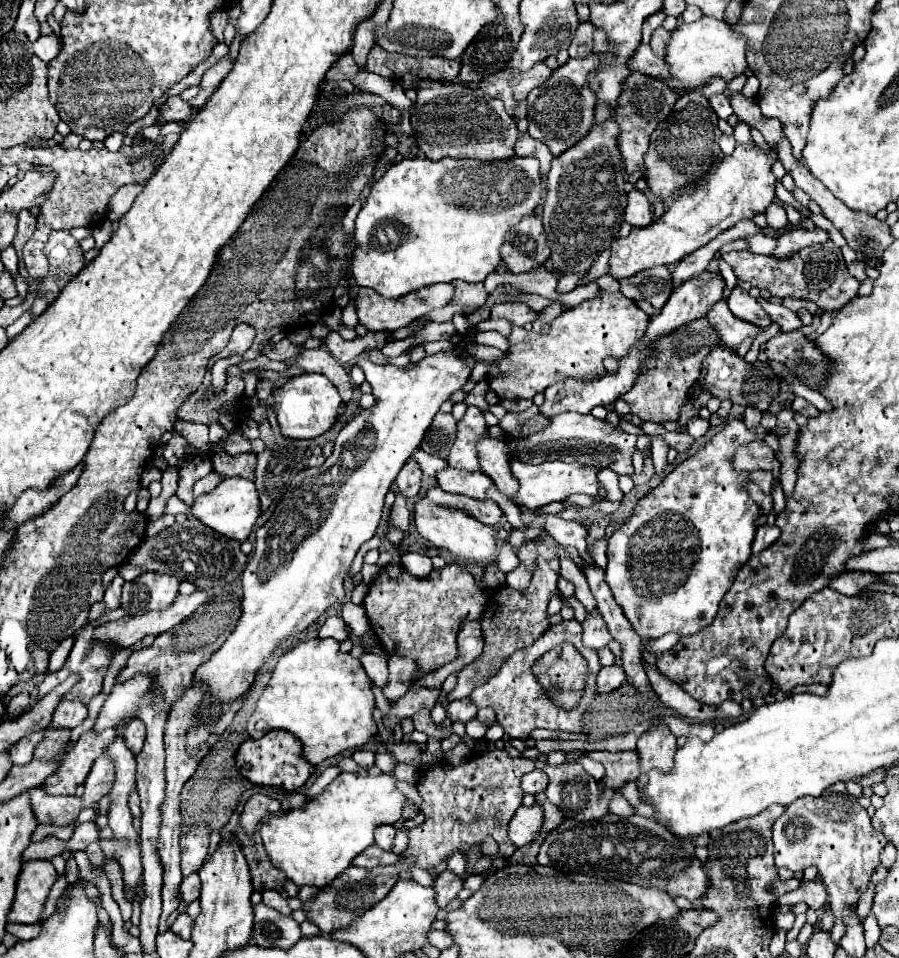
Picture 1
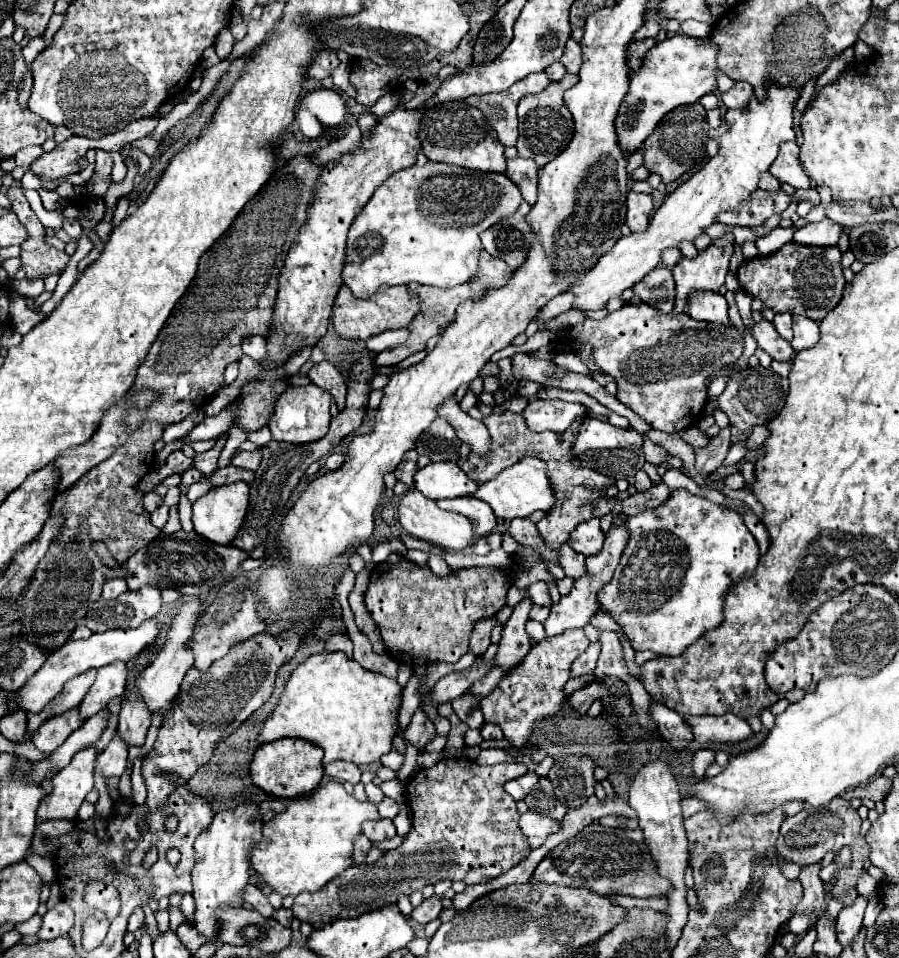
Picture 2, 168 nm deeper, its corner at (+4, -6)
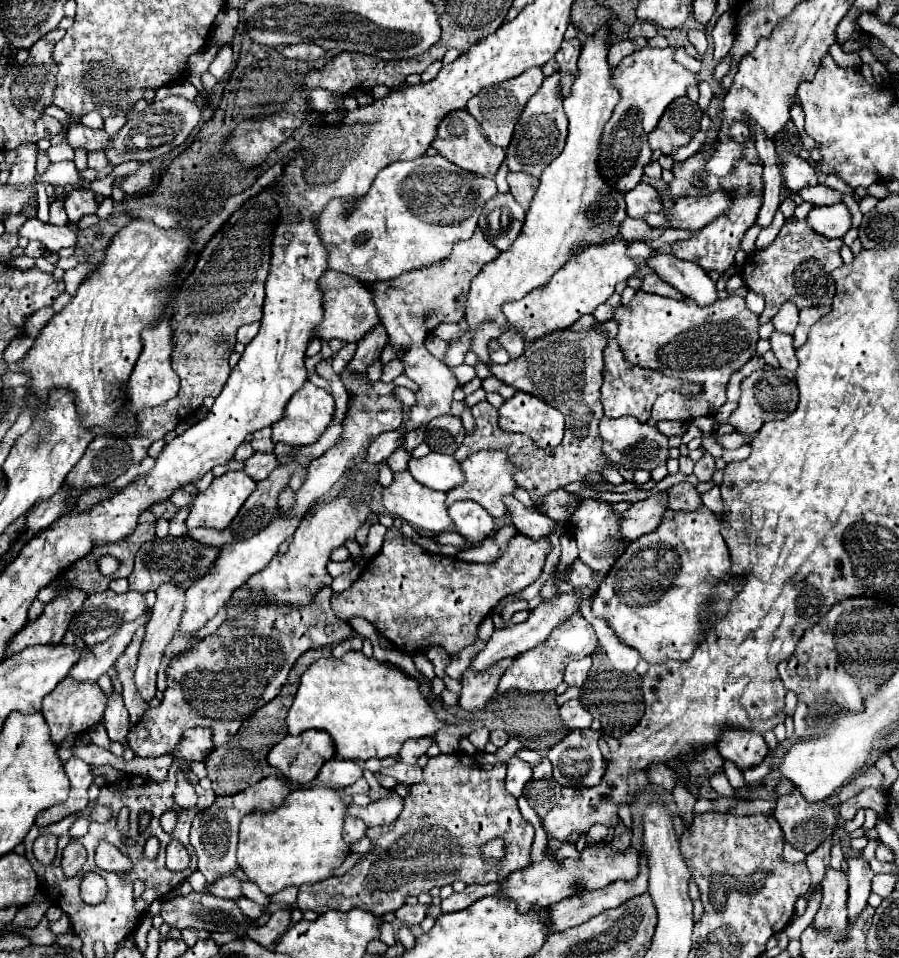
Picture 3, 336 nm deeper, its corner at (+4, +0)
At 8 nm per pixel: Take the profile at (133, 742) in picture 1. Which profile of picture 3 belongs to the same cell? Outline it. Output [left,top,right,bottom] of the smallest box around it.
[135,585,185,701]

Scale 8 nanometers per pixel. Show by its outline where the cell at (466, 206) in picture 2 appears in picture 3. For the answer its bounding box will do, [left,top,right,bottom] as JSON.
[319,155,497,283]

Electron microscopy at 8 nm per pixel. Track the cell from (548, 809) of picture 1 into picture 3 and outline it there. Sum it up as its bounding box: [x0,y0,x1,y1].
[523,757,561,817]

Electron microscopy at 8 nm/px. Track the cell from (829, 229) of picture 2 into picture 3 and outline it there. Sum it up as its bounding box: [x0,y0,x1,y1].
[807,203,851,239]

